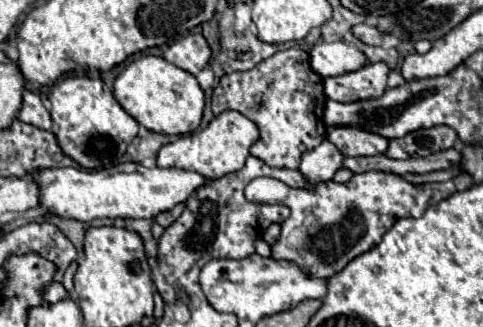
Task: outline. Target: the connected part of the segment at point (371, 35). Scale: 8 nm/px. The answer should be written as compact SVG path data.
M357 24L351 28L351 32L355 38L359 38L361 42L371 44L371 46L379 46L379 42L383 38L383 34L375 26L367 26L367 24Z

